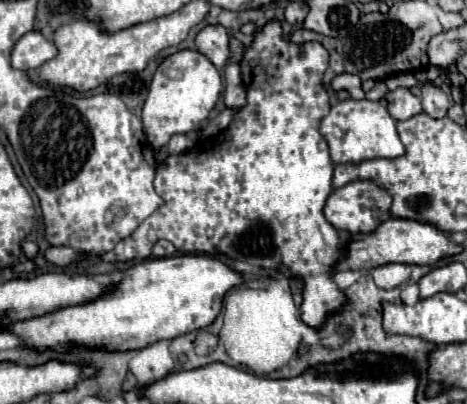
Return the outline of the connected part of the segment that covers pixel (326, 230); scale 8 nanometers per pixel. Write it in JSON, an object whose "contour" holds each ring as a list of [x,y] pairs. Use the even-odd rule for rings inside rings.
{"contour":[[[272,21],[268,23],[254,39],[254,43],[246,49],[244,53],[244,61],[242,61],[242,83],[244,83],[244,89],[246,89],[246,95],[248,95],[248,105],[242,107],[234,119],[234,123],[222,131],[220,135],[212,137],[212,139],[204,139],[204,141],[198,141],[196,147],[192,147],[192,151],[186,151],[184,155],[166,155],[166,159],[160,161],[160,167],[156,171],[156,181],[154,181],[154,189],[156,193],[166,201],[164,207],[156,209],[148,219],[144,219],[144,223],[140,223],[140,227],[124,241],[120,241],[110,253],[102,255],[104,261],[114,261],[114,263],[122,263],[122,261],[132,261],[132,259],[146,259],[150,257],[152,253],[152,245],[158,241],[158,239],[168,239],[174,243],[174,247],[180,251],[180,253],[206,253],[206,255],[216,255],[216,253],[222,253],[234,261],[246,261],[250,265],[258,265],[258,267],[264,267],[264,269],[278,269],[280,273],[284,271],[290,271],[294,279],[302,281],[302,305],[300,305],[300,317],[302,321],[312,327],[312,329],[322,329],[324,323],[326,323],[326,317],[328,315],[334,315],[338,313],[346,303],[348,303],[348,297],[346,293],[336,285],[334,281],[334,275],[336,275],[336,263],[342,259],[342,249],[340,249],[340,237],[336,233],[336,229],[326,221],[324,217],[324,205],[326,205],[326,199],[330,197],[332,193],[332,159],[328,155],[328,147],[322,139],[322,135],[318,133],[318,127],[320,127],[320,121],[322,117],[328,113],[330,109],[330,103],[328,103],[328,93],[326,89],[322,87],[322,75],[328,67],[328,51],[324,51],[324,47],[320,43],[306,43],[306,45],[294,45],[290,41],[284,41],[282,39],[282,29],[280,29],[280,23]]]}

